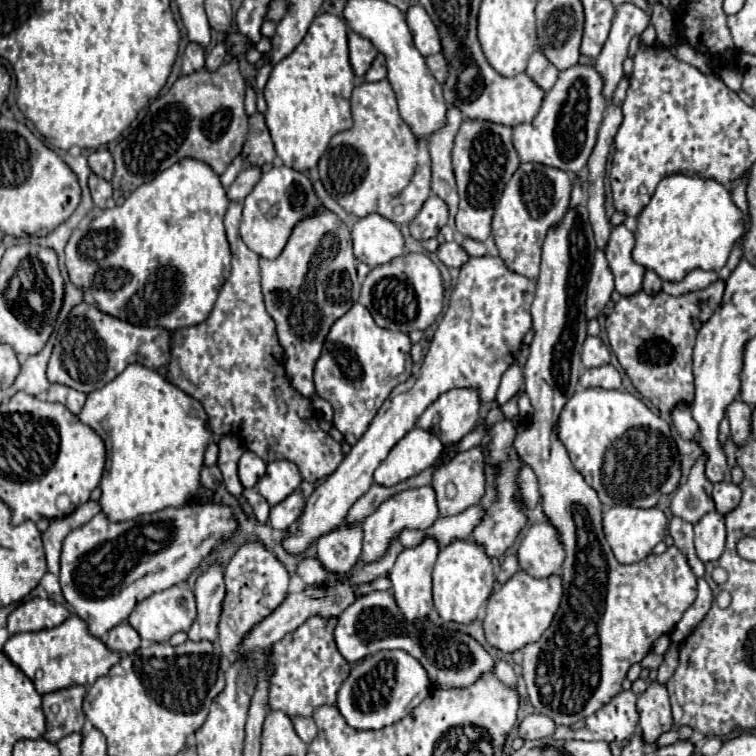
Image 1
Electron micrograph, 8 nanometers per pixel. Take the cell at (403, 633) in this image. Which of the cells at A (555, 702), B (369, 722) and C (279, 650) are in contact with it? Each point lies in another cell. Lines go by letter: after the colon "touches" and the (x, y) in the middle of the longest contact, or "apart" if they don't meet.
A: apart
B: touches (409, 654)
C: touches (336, 645)

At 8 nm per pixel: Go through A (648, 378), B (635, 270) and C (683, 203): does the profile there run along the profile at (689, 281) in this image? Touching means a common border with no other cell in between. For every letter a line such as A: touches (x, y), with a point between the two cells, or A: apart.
A: touches (689, 291)
B: apart
C: touches (691, 271)

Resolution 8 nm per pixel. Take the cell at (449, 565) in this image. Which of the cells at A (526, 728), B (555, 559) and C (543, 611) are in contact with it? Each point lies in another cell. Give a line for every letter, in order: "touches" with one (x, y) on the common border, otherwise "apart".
A: apart
B: apart
C: touches (486, 600)

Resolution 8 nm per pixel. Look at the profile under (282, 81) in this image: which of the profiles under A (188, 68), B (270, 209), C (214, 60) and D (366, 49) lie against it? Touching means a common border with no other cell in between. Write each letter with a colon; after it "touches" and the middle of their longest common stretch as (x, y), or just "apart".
A: apart
B: touches (293, 169)
C: apart
D: touches (348, 56)

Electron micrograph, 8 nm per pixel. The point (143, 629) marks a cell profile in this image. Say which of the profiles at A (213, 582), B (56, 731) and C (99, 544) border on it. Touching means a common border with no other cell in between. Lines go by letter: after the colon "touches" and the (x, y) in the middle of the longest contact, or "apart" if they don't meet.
A: touches (195, 608)
B: apart
C: touches (148, 596)

